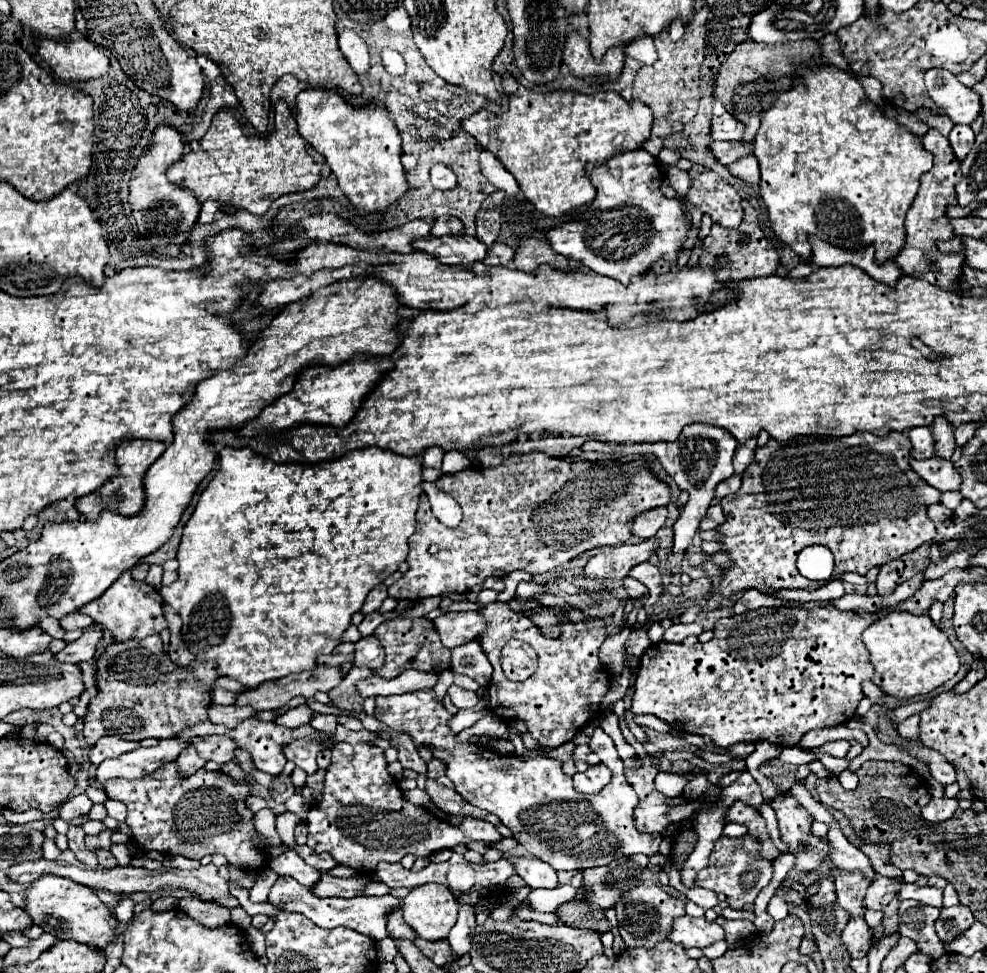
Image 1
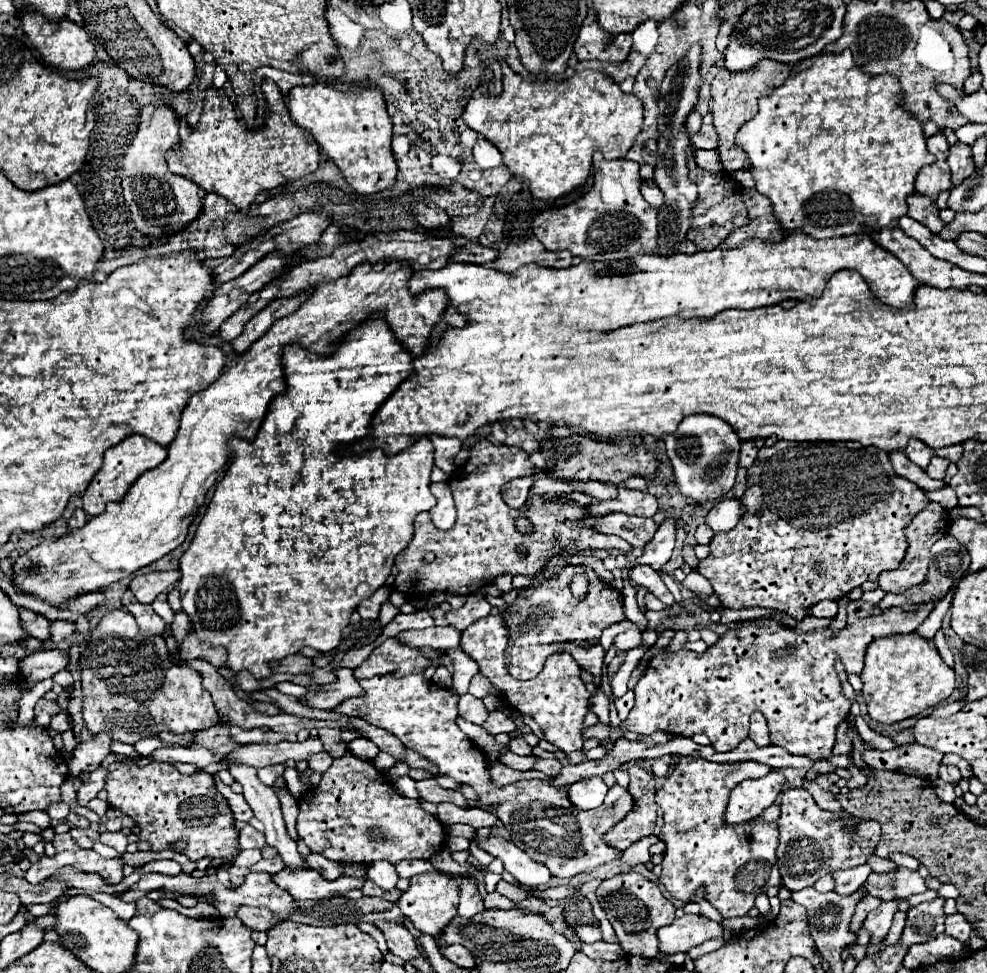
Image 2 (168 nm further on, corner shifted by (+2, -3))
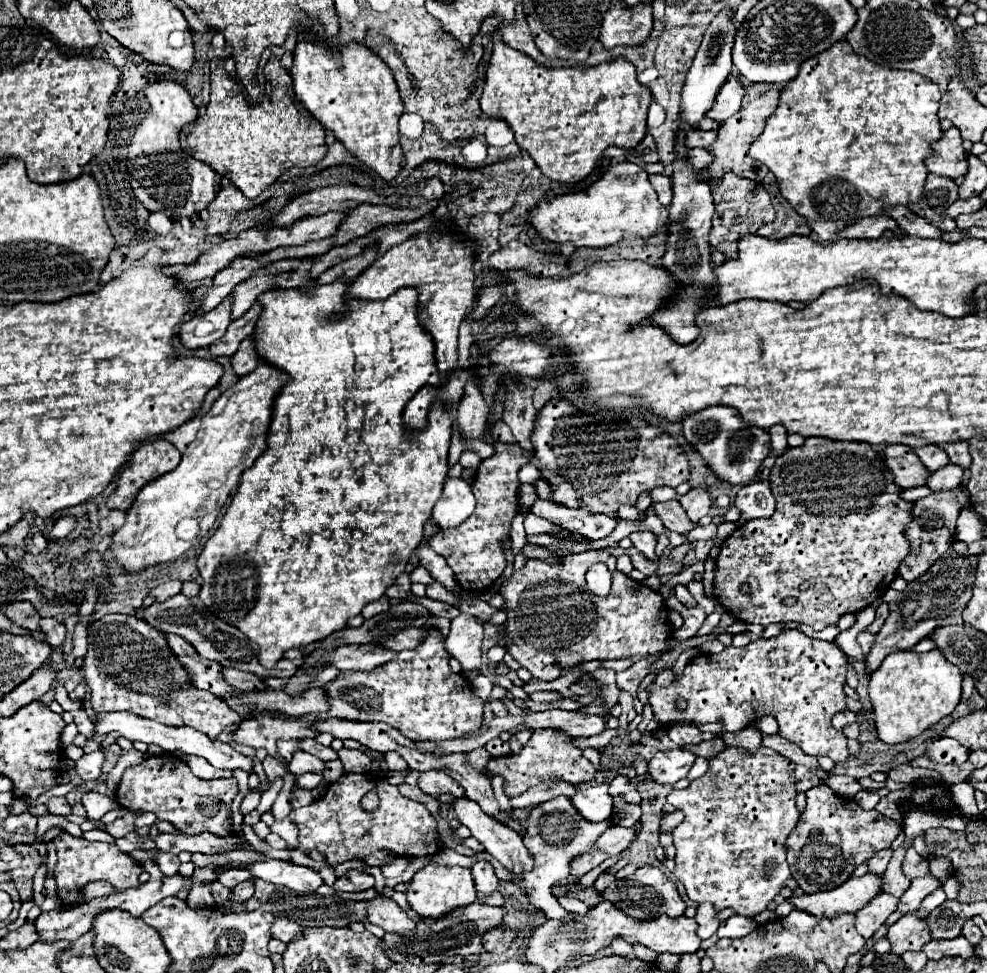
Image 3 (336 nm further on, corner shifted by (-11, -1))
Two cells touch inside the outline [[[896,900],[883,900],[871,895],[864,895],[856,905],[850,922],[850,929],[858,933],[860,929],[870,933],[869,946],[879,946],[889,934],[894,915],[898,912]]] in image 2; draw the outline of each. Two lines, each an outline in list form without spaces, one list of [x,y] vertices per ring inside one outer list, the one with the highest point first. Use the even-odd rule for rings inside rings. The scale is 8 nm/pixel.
[[[864,895],[863,899],[856,905],[854,915],[850,922],[850,929],[853,933],[858,933],[861,929],[864,918],[868,916],[869,913],[875,911],[877,907],[883,903],[882,898],[876,898],[871,895]]]
[[[885,900],[880,907],[864,918],[861,929],[870,933],[869,946],[879,946],[889,934],[894,915],[898,911],[896,900]]]

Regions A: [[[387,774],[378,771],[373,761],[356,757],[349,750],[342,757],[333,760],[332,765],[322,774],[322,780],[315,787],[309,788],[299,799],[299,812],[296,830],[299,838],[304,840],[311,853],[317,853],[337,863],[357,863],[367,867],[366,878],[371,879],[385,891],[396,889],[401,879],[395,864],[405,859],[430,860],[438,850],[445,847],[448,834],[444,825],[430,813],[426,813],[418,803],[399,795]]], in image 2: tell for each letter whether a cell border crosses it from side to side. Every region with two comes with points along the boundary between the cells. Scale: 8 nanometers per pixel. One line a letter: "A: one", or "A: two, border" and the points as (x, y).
A: two, border (394, 864), (380, 859), (366, 866)

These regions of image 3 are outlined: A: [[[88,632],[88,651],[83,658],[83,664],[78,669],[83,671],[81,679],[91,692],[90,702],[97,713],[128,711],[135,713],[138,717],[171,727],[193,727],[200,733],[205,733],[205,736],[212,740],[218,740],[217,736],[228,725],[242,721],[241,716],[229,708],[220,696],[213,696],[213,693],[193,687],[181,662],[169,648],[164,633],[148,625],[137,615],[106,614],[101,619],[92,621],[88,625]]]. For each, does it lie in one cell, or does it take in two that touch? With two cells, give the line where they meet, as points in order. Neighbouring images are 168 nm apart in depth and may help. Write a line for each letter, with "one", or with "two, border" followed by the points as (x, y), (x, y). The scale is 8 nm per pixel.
A: one

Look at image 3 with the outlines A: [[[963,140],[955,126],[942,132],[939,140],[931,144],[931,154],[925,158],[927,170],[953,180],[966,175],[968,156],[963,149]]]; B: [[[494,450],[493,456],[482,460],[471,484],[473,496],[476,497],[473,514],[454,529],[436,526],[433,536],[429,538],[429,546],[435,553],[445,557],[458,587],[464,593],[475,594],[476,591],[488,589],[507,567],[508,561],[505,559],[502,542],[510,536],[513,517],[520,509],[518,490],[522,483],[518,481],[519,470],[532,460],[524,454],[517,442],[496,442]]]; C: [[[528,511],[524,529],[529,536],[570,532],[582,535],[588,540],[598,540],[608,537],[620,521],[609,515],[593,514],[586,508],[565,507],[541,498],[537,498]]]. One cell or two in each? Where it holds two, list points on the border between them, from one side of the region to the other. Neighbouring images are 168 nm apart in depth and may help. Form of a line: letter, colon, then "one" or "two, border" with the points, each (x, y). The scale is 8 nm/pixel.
A: one
B: one
C: two, border (529, 512), (549, 521), (568, 531)

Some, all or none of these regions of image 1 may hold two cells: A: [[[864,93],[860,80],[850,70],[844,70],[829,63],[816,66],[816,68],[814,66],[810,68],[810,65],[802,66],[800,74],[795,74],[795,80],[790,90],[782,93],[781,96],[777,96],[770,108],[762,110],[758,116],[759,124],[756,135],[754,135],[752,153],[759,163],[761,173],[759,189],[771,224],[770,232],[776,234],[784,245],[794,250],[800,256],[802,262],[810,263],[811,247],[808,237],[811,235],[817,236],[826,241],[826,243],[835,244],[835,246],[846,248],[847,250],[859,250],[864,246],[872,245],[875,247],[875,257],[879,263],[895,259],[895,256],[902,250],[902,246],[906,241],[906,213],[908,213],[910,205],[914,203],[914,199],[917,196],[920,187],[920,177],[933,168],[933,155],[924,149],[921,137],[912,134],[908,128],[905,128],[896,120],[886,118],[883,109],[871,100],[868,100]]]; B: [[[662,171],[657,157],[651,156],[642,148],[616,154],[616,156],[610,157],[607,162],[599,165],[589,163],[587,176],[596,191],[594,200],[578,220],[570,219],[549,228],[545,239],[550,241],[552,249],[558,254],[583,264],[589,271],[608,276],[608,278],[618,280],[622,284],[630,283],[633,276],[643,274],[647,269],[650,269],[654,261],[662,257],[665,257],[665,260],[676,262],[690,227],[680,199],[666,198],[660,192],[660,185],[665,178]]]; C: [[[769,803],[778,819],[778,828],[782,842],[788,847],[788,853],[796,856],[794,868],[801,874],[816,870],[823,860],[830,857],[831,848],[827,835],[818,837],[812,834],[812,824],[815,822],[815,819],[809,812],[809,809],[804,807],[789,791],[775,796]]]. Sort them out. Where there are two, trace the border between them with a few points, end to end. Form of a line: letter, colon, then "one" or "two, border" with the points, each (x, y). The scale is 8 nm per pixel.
A: one
B: one
C: one

